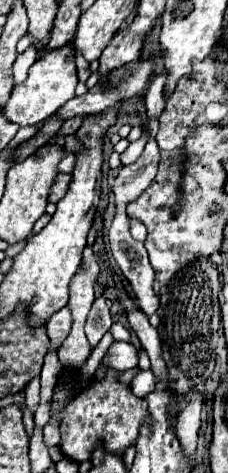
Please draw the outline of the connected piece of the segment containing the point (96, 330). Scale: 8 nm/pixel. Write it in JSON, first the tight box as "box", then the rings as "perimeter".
{"box":[86,295,114,349],"perimeter":[[[100,295],[94,301],[94,305],[92,305],[90,313],[88,313],[88,319],[86,319],[86,337],[88,337],[90,345],[92,345],[92,349],[100,343],[102,335],[112,327],[112,323],[114,323],[114,319],[110,315],[110,309],[106,307],[106,297]]]}

